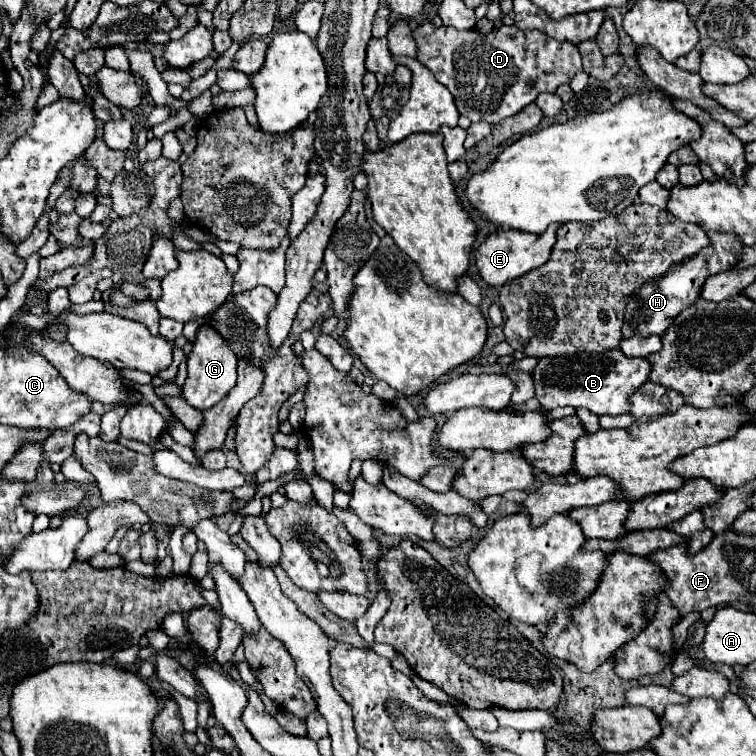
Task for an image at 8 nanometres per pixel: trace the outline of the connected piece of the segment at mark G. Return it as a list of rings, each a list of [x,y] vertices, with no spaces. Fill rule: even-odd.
[[[201,325],[193,343],[193,351],[187,357],[187,381],[183,385],[183,397],[189,401],[189,405],[197,407],[199,411],[207,411],[213,405],[217,405],[235,385],[237,381],[237,357],[233,351],[229,351],[229,345],[213,333],[207,325]]]

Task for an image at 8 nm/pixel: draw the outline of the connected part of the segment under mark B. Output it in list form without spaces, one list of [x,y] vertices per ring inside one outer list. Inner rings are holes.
[[[611,349],[599,353],[577,353],[567,357],[545,357],[539,359],[539,365],[533,371],[535,381],[535,397],[539,399],[543,409],[557,409],[557,407],[585,407],[597,415],[623,415],[631,409],[631,395],[639,391],[649,381],[651,365],[645,357],[627,357],[621,349]]]

